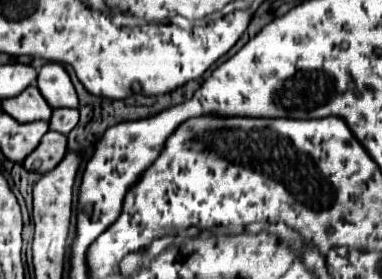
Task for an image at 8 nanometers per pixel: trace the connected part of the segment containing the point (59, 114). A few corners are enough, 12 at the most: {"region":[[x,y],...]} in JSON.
{"region":[[56,108],[50,130],[68,134],[78,124],[78,110]]}

